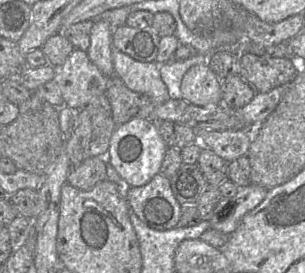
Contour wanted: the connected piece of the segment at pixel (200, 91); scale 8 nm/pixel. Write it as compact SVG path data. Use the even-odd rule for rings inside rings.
M197 64L188 69L181 81L182 99L199 107L222 105L221 79L208 64Z

